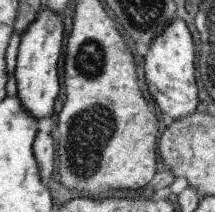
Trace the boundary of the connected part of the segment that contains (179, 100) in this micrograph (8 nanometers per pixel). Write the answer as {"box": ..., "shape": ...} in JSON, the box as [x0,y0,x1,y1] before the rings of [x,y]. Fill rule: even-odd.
{"box":[143,16,197,120],"shape":[[[174,16],[163,32],[150,42],[147,55],[143,59],[143,76],[147,84],[147,94],[157,104],[159,112],[171,120],[179,120],[191,114],[197,106],[193,64],[195,55],[191,33],[185,27],[185,23]]]}

